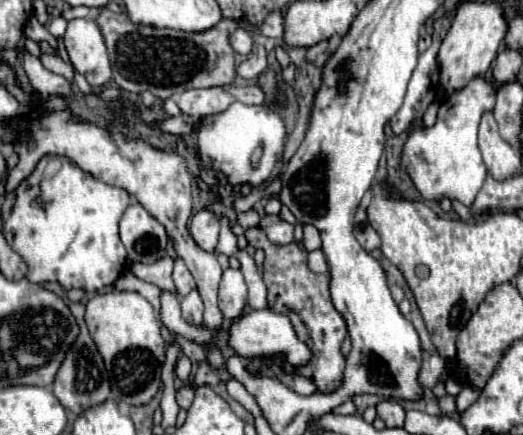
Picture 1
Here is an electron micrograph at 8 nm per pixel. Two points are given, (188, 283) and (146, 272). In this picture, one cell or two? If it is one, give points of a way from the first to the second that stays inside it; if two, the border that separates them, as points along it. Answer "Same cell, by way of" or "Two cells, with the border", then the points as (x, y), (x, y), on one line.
Two cells, with the border (174, 260), (172, 278), (176, 287), (176, 294)

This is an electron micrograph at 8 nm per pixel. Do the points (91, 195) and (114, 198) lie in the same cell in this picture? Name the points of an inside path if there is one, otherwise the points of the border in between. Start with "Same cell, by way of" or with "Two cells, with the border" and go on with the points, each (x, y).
Same cell, by way of (102, 198)

